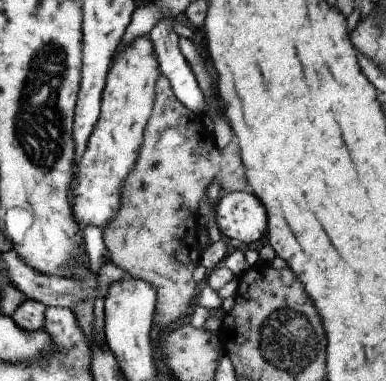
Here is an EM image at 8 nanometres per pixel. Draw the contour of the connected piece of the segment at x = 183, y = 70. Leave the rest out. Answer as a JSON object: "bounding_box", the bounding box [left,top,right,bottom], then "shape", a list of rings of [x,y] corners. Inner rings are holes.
{"bounding_box":[147,19,204,116],"shape":[[[160,19],[158,25],[147,34],[154,47],[159,74],[164,75],[172,94],[188,111],[197,116],[204,115],[204,97],[198,88],[186,59],[178,48],[178,37],[172,31],[173,19]]]}

